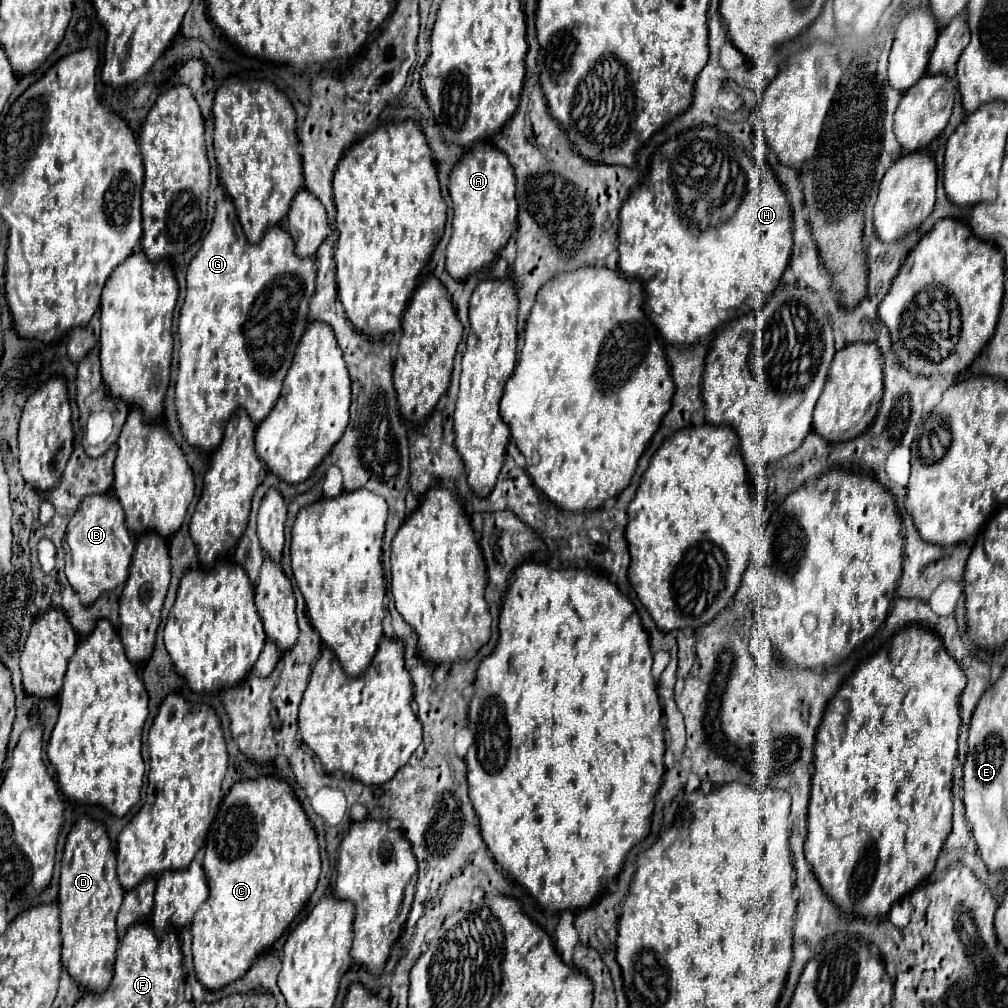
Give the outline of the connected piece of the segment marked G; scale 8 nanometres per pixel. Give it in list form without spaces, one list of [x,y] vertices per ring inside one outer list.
[[[225,200],[223,204],[217,206],[211,230],[205,236],[201,250],[197,252],[197,256],[189,264],[189,270],[187,270],[187,296],[185,296],[185,304],[181,306],[181,318],[179,318],[181,348],[179,348],[179,374],[177,374],[177,388],[175,388],[175,394],[177,394],[175,396],[175,406],[177,406],[177,420],[179,420],[179,426],[181,426],[181,432],[183,432],[185,440],[193,448],[199,448],[205,454],[211,454],[211,452],[215,452],[219,448],[223,432],[225,432],[225,424],[227,424],[229,416],[237,408],[247,410],[247,414],[251,416],[253,424],[259,424],[259,422],[263,422],[269,416],[269,412],[273,410],[273,406],[277,404],[277,400],[281,396],[281,386],[283,386],[285,374],[287,374],[287,370],[289,370],[289,366],[293,362],[295,348],[297,348],[297,344],[299,344],[299,340],[301,340],[301,336],[305,332],[305,326],[307,326],[309,298],[311,298],[311,294],[315,290],[315,262],[311,258],[307,258],[307,260],[305,258],[295,258],[293,246],[295,244],[291,242],[289,234],[281,226],[269,228],[265,232],[265,238],[259,244],[251,244],[249,240],[245,240],[245,236],[241,232],[241,226],[237,222],[237,216],[235,216],[233,202]]]

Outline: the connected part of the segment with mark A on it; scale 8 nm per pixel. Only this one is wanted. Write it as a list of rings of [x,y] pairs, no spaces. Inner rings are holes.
[[[477,142],[465,156],[463,160],[453,168],[451,172],[451,182],[449,182],[449,194],[453,200],[453,236],[447,246],[447,272],[463,282],[471,274],[491,268],[499,252],[505,248],[509,242],[515,226],[517,226],[517,198],[515,198],[515,174],[513,168],[503,156],[501,150],[493,148],[489,142]]]

